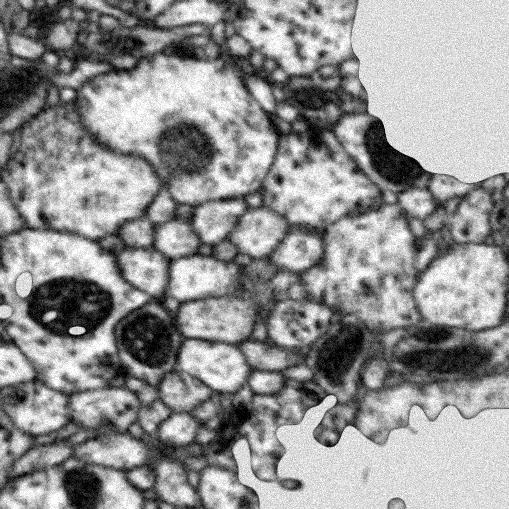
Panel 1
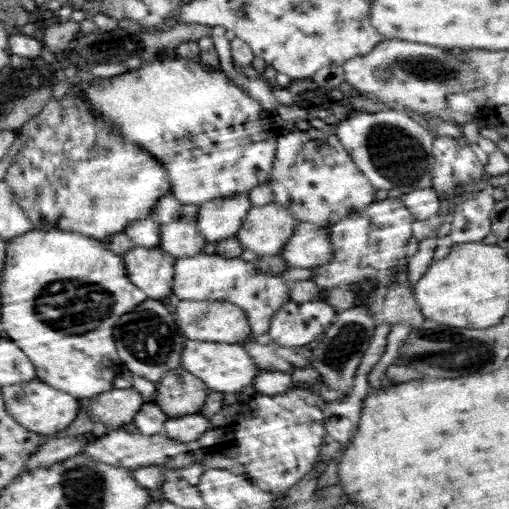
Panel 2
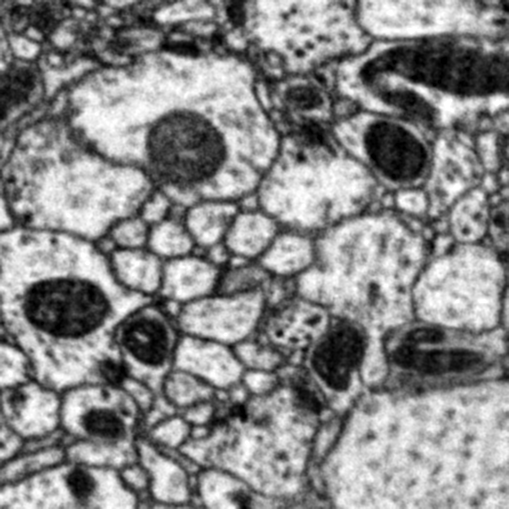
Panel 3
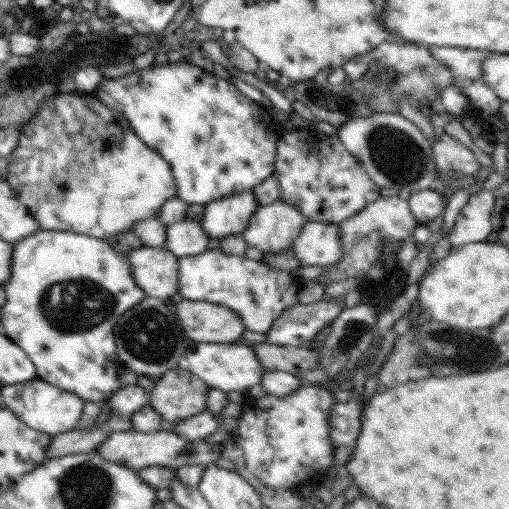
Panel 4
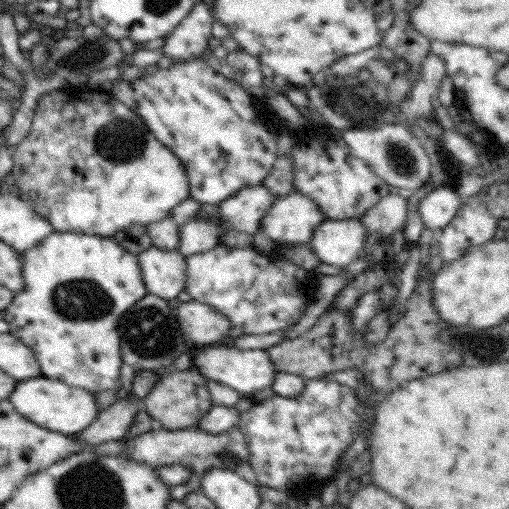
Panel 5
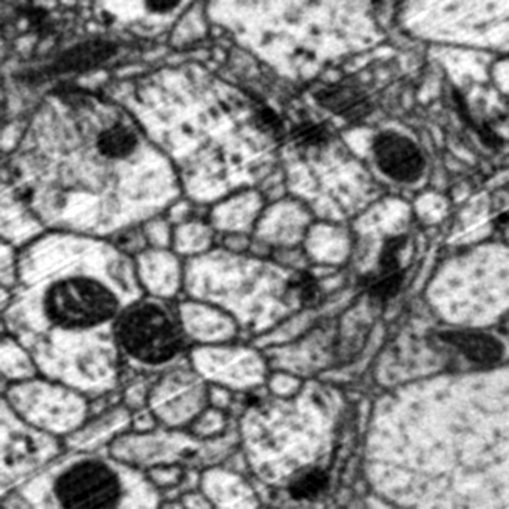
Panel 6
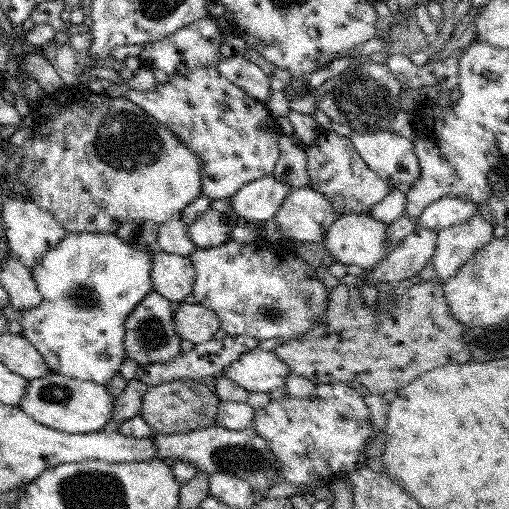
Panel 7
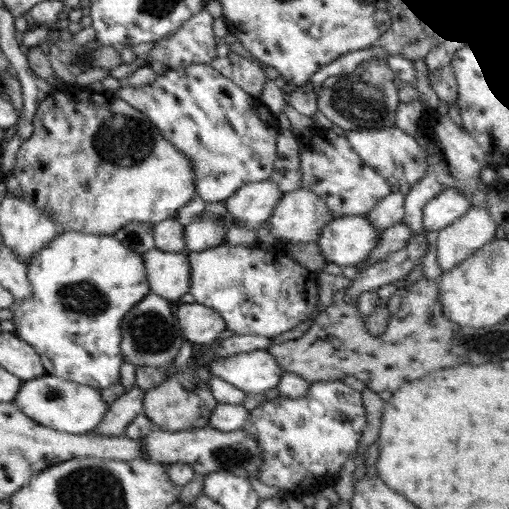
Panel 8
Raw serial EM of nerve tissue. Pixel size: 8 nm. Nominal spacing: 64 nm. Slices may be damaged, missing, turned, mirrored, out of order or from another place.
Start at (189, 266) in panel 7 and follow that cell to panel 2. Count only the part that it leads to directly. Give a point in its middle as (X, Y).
(151, 269)

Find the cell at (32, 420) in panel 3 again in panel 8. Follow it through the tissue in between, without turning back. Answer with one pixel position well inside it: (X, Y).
(49, 400)

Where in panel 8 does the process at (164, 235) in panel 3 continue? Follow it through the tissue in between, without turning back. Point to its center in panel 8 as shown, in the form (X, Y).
(209, 231)

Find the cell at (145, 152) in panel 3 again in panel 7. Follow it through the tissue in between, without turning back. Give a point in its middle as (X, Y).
(236, 136)

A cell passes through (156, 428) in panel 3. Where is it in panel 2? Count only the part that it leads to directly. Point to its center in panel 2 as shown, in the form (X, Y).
(189, 428)

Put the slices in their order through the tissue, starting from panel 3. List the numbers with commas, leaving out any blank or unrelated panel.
3, 1, 2, 4, 6, 5, 8, 7

